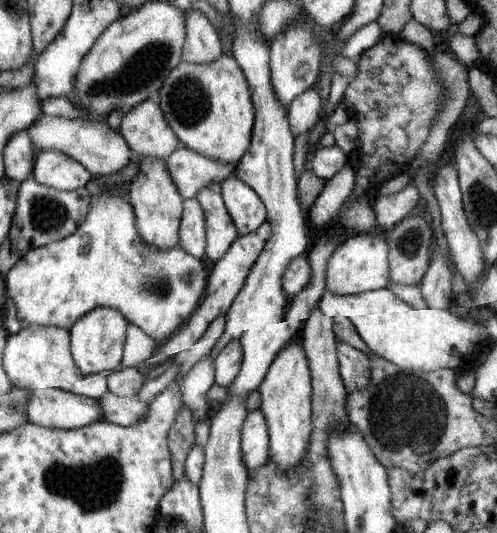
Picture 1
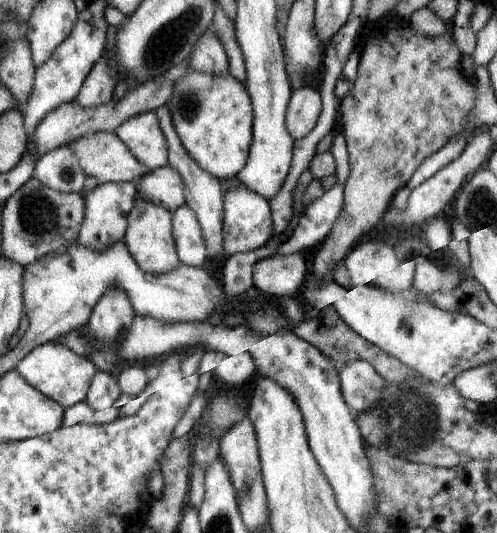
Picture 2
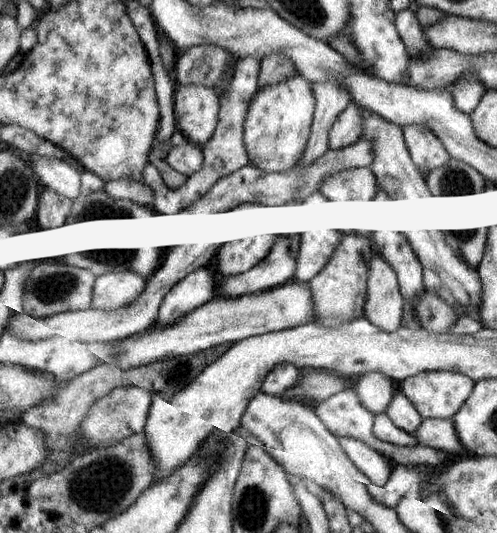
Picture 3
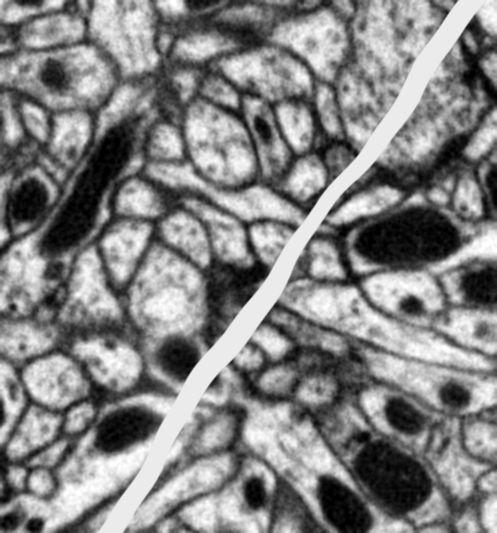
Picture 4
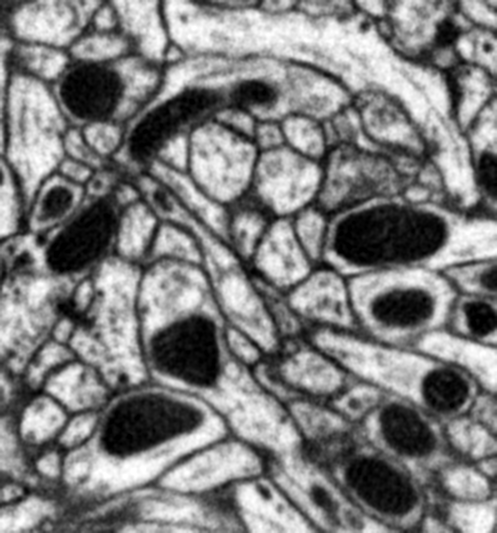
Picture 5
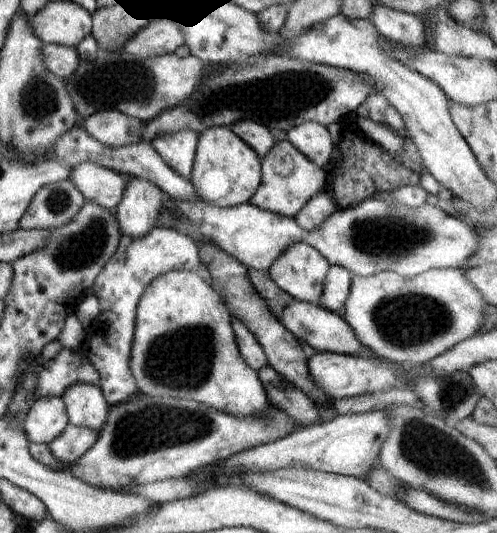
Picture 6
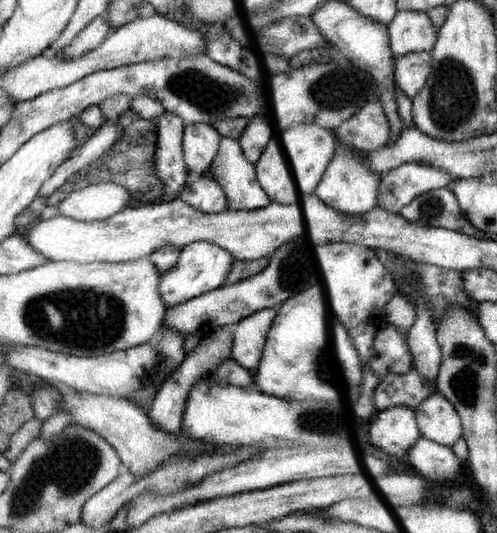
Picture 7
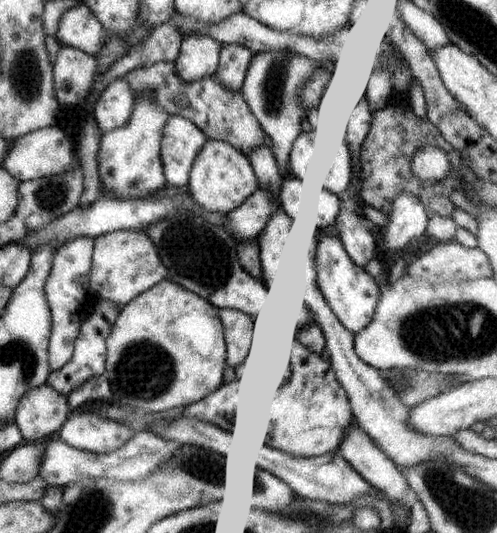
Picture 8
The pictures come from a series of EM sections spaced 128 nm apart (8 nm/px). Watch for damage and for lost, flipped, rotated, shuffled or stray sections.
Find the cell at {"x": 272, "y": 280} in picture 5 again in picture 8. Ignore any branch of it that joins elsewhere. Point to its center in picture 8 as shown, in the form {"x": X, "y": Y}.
{"x": 350, "y": 292}

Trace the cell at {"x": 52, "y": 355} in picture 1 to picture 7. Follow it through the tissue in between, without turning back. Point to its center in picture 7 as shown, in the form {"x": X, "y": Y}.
{"x": 393, "y": 430}

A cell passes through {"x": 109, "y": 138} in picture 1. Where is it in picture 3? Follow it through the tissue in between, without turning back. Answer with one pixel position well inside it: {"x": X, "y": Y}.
{"x": 250, "y": 185}

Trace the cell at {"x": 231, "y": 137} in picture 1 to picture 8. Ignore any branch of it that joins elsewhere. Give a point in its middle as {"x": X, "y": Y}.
{"x": 222, "y": 178}

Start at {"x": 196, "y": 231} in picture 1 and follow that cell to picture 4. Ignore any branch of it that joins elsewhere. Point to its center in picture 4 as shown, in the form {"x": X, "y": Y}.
{"x": 179, "y": 229}

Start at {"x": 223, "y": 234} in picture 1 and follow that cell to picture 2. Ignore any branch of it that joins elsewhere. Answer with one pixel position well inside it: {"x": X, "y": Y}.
{"x": 204, "y": 195}

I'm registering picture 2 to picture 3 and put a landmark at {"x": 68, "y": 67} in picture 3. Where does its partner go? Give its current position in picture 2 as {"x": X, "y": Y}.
{"x": 427, "y": 73}

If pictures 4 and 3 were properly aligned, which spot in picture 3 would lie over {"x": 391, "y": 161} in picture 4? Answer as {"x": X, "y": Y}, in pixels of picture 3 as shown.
{"x": 122, "y": 149}

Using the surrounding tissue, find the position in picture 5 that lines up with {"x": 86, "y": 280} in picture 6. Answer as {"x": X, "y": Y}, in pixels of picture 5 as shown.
{"x": 88, "y": 277}

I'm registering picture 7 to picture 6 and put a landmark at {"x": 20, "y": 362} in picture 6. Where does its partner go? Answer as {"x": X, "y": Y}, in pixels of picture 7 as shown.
{"x": 470, "y": 367}

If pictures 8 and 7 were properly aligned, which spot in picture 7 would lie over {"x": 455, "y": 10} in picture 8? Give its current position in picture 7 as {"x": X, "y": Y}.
{"x": 62, "y": 6}

